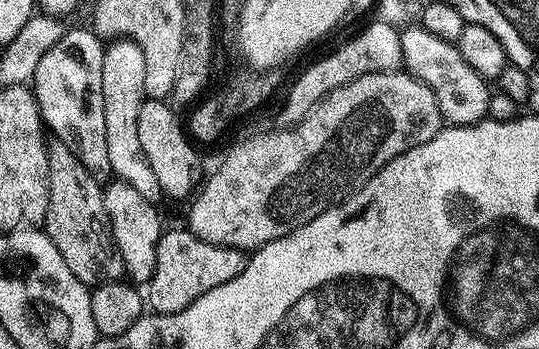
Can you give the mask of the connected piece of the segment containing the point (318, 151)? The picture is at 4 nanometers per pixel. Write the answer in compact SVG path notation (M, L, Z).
M407 71L371 72L365 76L359 76L350 81L346 86L338 86L338 90L334 90L329 96L324 97L320 103L315 104L303 120L298 120L293 123L289 132L274 132L272 135L258 136L256 140L250 140L243 147L228 150L223 157L225 160L217 166L216 173L212 177L209 175L203 181L199 191L191 197L190 203L192 205L188 208L186 227L188 231L193 232L198 238L202 238L211 244L221 244L227 248L239 248L241 250L258 249L264 244L269 244L277 236L289 236L295 228L301 228L302 225L309 224L311 220L318 218L318 214L322 214L328 208L333 207L337 197L347 198L352 193L357 192L371 176L378 174L378 170L382 170L398 154L402 154L405 148L413 148L422 142L426 142L430 138L434 138L434 134L438 134L441 127L442 117L438 110L438 104L434 98L434 94L423 82L417 80L414 76L409 76Z

